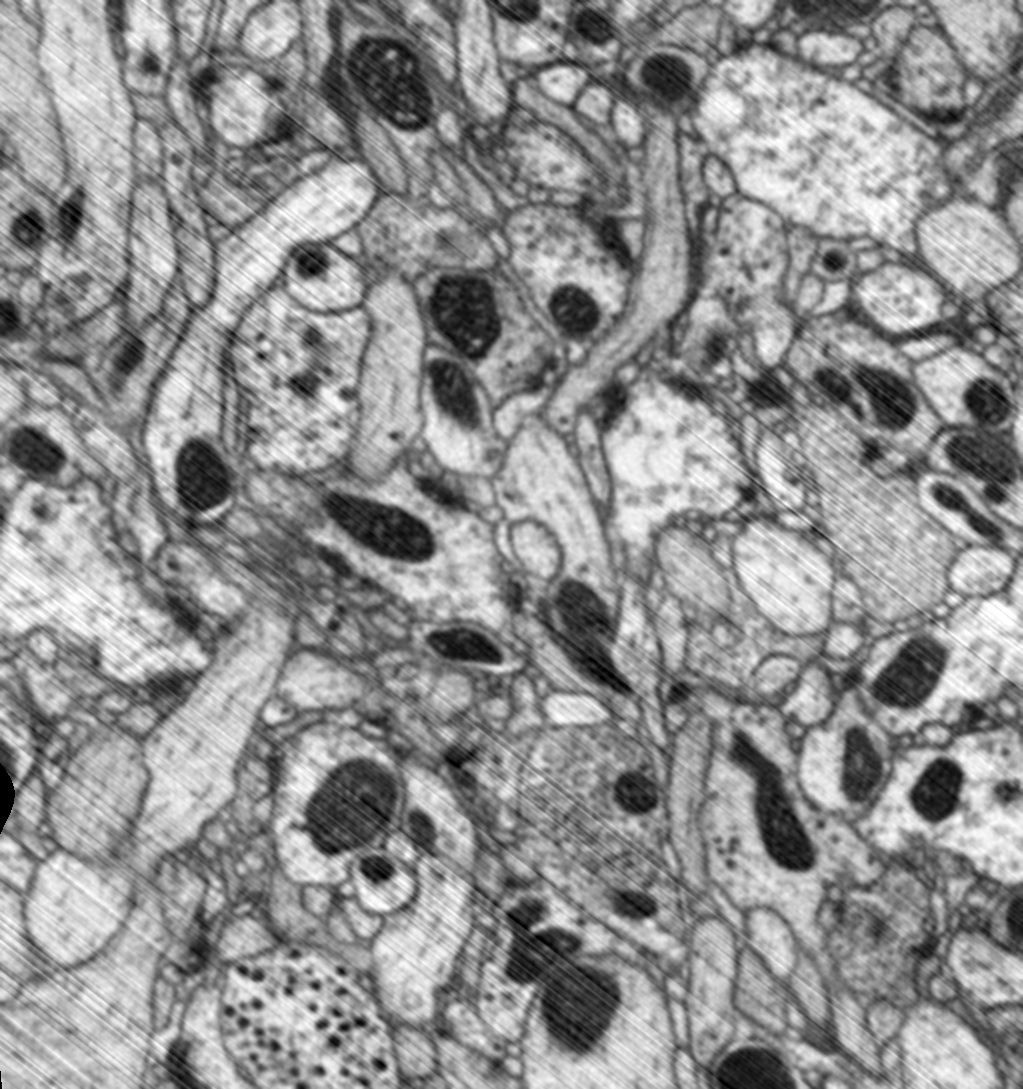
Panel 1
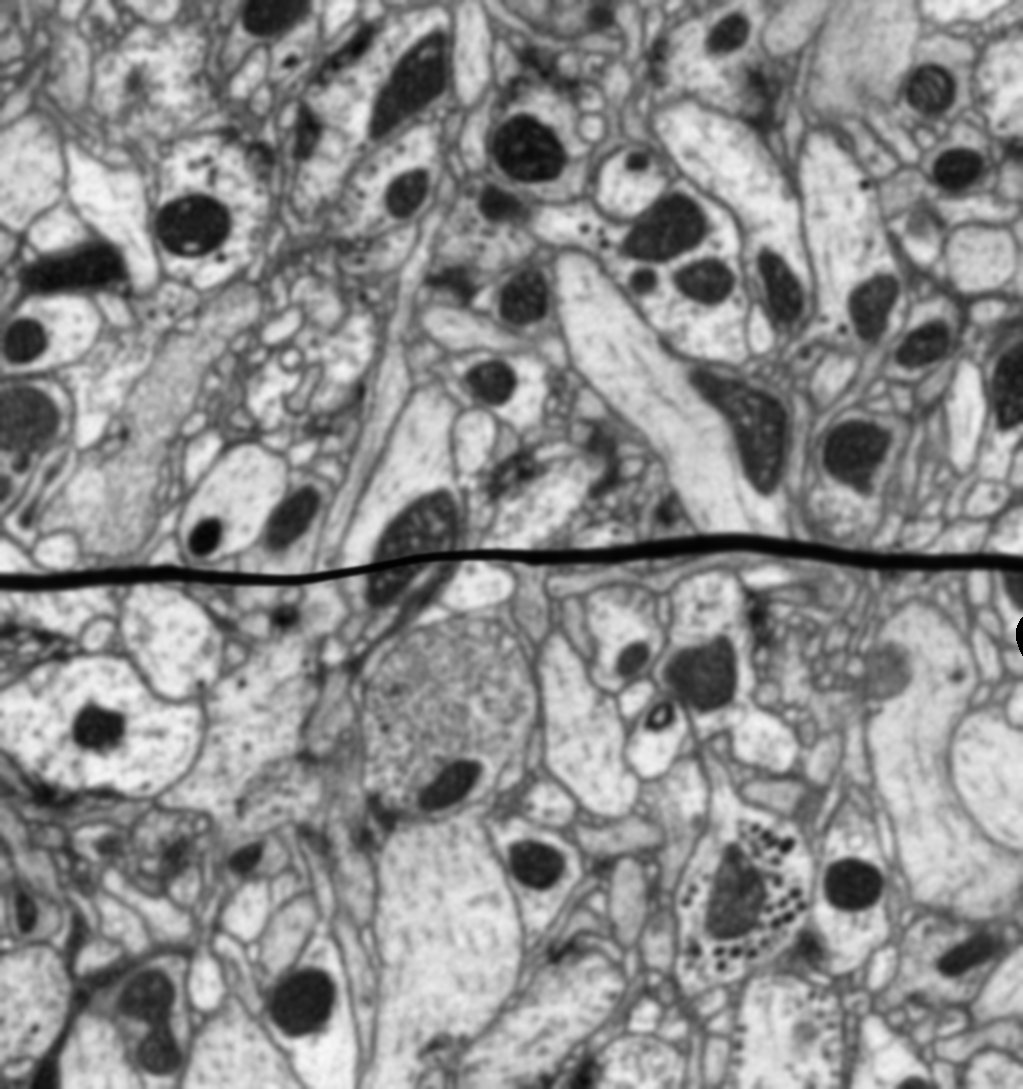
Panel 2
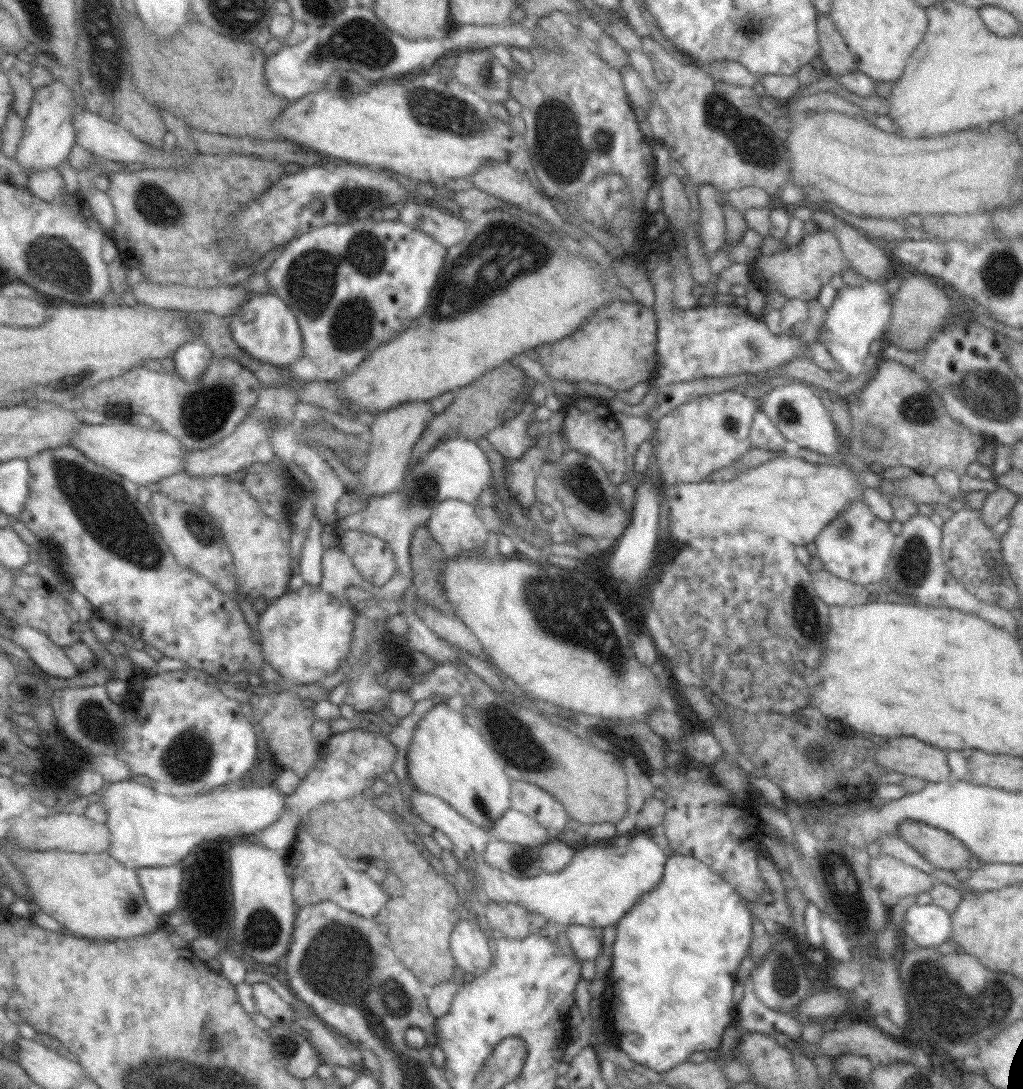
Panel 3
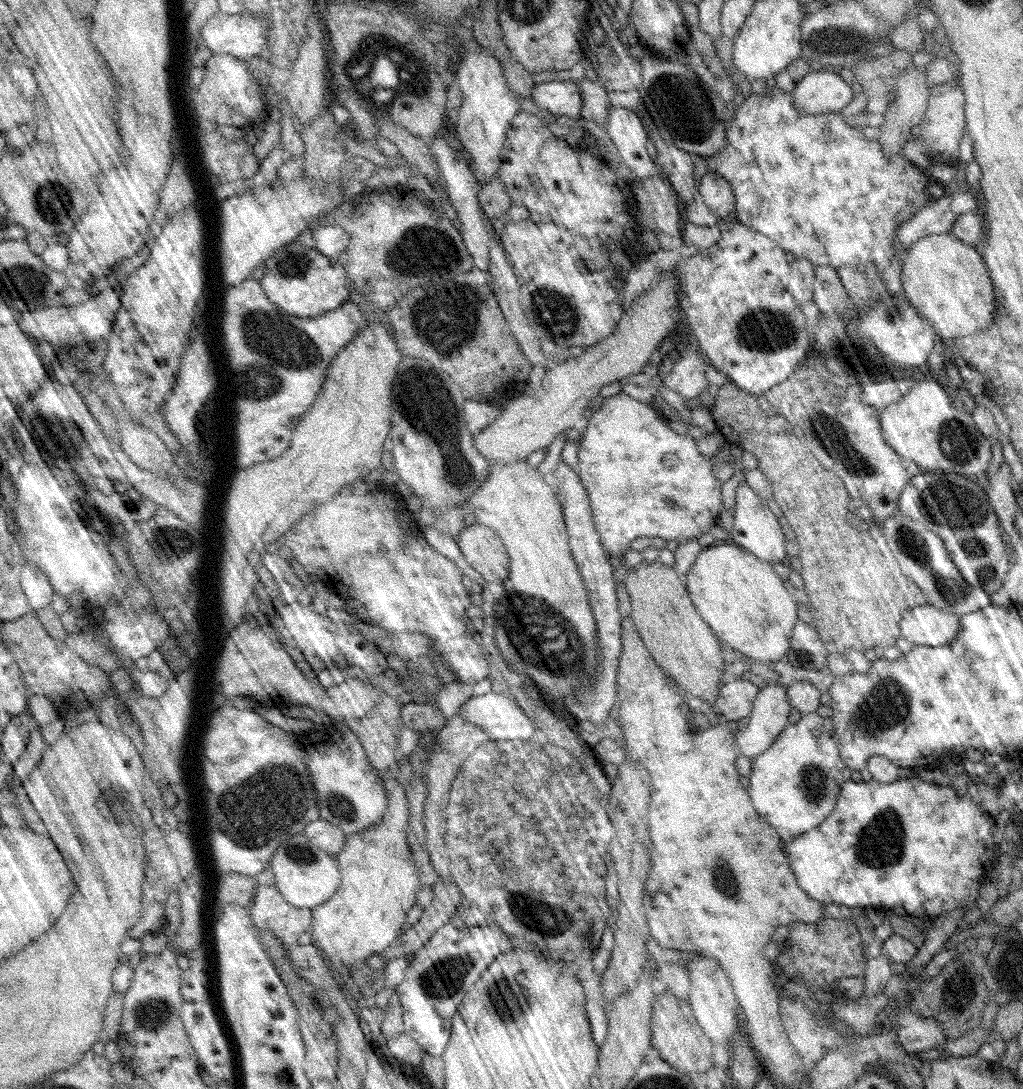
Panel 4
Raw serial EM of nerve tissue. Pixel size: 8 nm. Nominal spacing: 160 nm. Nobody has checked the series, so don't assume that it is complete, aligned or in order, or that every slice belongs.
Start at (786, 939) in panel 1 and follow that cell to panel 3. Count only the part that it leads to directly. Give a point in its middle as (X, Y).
(893, 880)

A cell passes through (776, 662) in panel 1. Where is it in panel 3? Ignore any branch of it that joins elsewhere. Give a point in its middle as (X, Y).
(531, 800)

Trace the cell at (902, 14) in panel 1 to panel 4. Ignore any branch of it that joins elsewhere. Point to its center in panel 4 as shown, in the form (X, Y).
(906, 111)

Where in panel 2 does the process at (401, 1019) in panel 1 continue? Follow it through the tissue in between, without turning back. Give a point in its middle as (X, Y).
(584, 738)

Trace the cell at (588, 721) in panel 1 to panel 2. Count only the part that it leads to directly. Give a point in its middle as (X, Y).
(477, 585)

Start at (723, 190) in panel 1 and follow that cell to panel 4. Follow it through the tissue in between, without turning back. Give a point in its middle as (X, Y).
(715, 192)

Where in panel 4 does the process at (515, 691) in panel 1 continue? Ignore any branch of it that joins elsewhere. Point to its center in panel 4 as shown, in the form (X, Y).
(458, 738)

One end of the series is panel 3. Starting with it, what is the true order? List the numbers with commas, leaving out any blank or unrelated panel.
3, 2, 4, 1

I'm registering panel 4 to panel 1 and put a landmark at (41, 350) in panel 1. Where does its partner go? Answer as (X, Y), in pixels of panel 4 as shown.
(57, 317)

